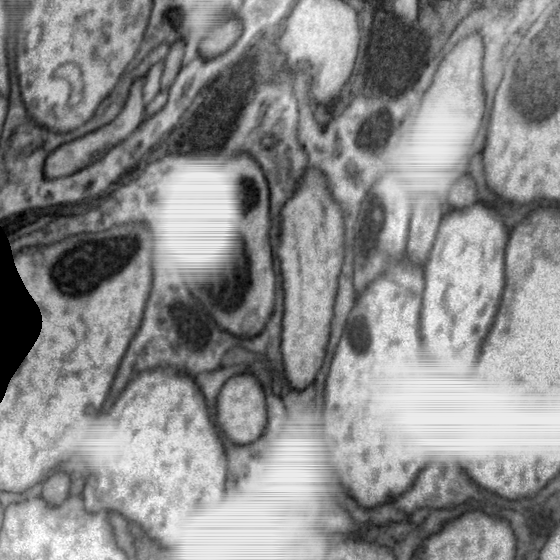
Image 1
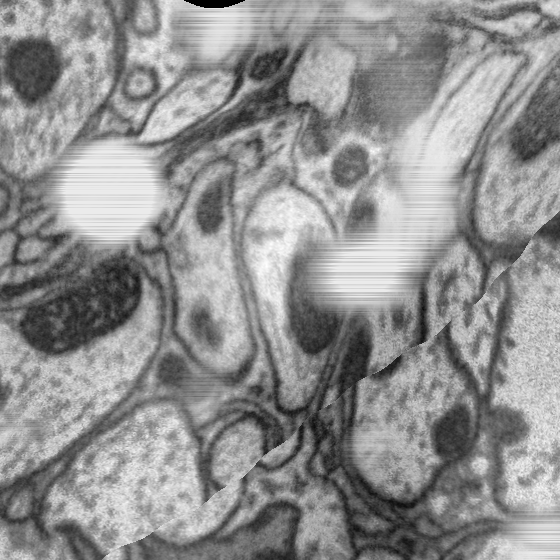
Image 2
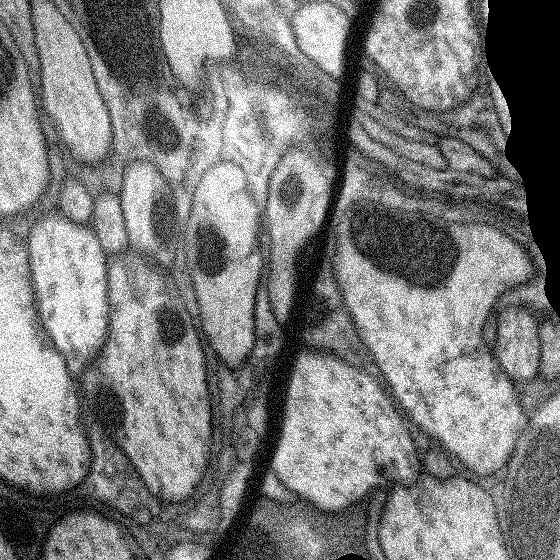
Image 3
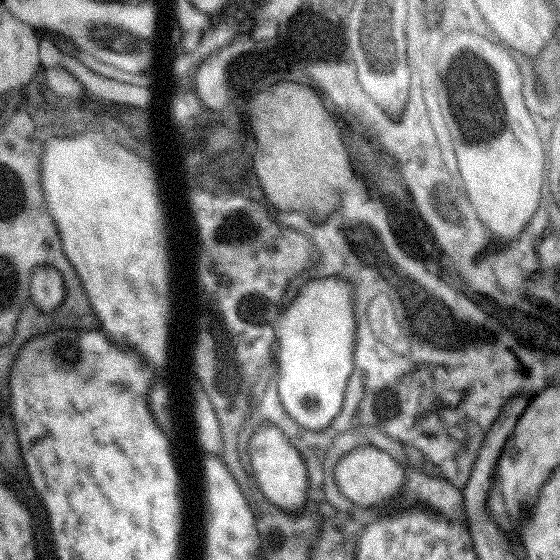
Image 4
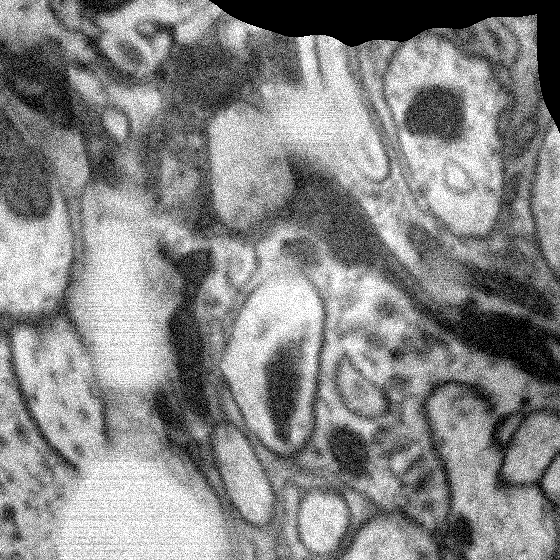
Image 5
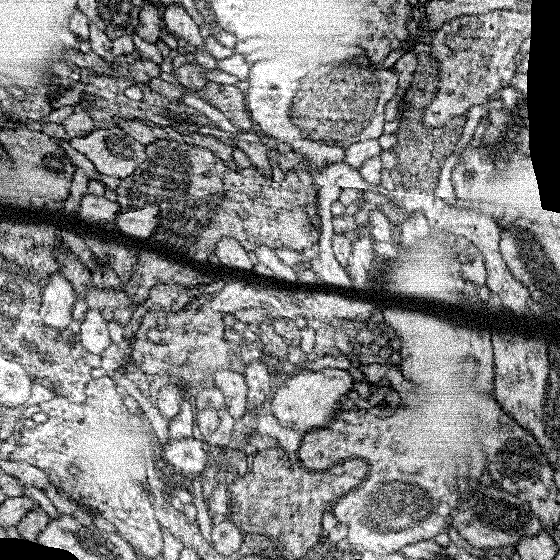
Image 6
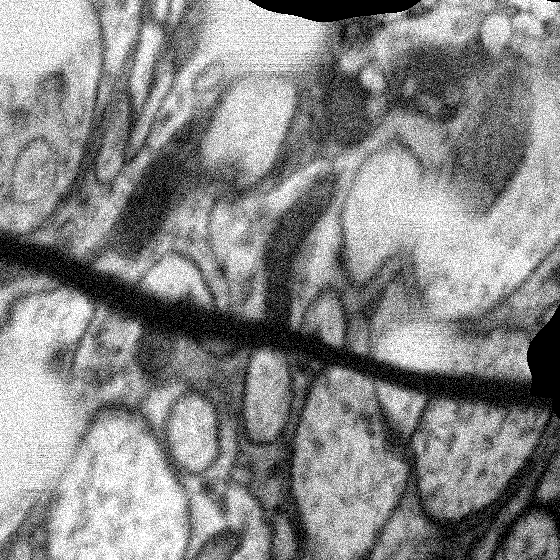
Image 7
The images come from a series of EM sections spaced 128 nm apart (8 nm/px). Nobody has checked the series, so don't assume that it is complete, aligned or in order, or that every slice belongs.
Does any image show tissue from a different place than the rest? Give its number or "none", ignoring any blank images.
6

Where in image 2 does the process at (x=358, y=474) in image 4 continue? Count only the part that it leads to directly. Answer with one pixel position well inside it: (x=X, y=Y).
(x=237, y=461)

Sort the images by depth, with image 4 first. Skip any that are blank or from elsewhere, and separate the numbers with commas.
4, 5, 7, 1, 3, 2

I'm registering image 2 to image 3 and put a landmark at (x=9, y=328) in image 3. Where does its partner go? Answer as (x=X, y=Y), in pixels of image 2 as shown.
(x=535, y=355)

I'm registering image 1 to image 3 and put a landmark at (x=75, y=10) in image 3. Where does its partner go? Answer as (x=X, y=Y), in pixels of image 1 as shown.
(x=452, y=17)

